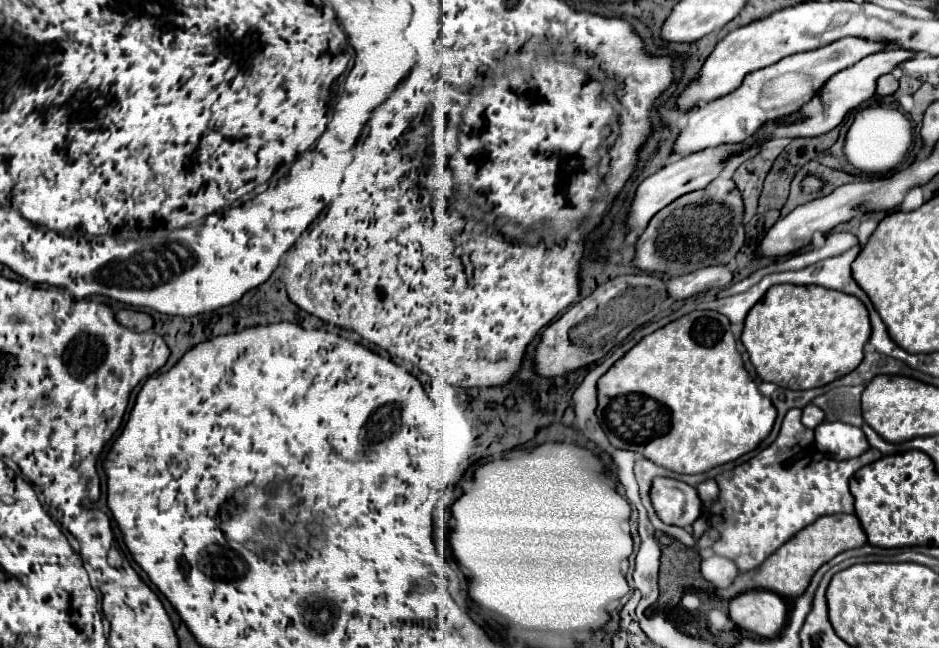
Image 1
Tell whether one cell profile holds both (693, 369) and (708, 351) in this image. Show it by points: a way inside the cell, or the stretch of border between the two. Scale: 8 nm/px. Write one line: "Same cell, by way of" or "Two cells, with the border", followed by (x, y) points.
Same cell, by way of (689, 367)

